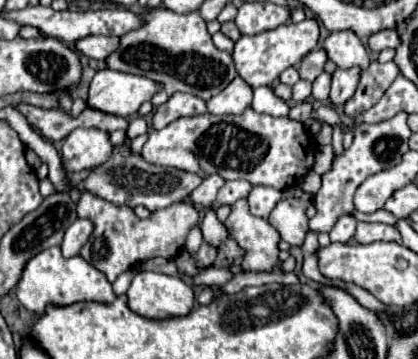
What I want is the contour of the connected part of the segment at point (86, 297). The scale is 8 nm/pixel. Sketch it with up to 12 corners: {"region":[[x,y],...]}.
{"region":[[60,247],[28,259],[18,301],[46,305],[112,303],[112,285],[80,255]]}

